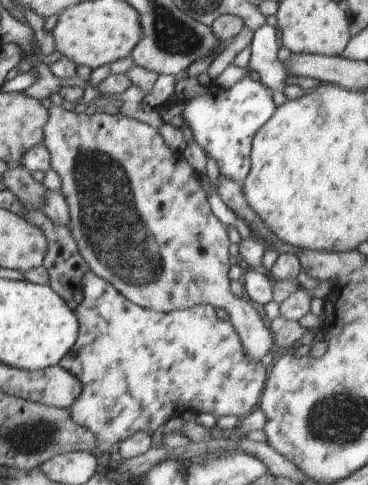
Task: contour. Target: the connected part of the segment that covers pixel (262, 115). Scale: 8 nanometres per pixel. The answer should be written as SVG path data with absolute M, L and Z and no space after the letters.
M250 70L238 82L223 89L215 83L206 92L182 101L181 117L188 122L192 138L205 154L214 158L219 174L241 184L249 171L249 150L254 133L275 111L272 91L259 80L252 80Z

